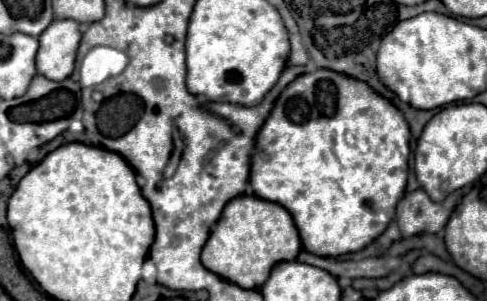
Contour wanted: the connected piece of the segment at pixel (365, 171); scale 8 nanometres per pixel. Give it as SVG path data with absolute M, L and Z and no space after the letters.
M320 68L320 70L312 72L312 74L298 76L278 96L270 116L266 118L266 122L260 128L258 138L256 138L256 152L252 156L252 166L250 166L250 186L252 186L254 194L258 198L268 200L268 202L276 202L276 204L284 206L292 214L294 224L296 224L296 228L300 232L300 240L302 240L304 248L310 254L316 254L316 256L342 256L342 254L358 252L358 250L366 248L368 244L372 244L386 230L390 220L394 218L396 204L404 196L404 188L406 188L408 156L410 156L410 128L408 128L402 112L390 100L376 94L364 82L358 82L354 78L346 78L346 74L338 74L334 70L322 70Z

